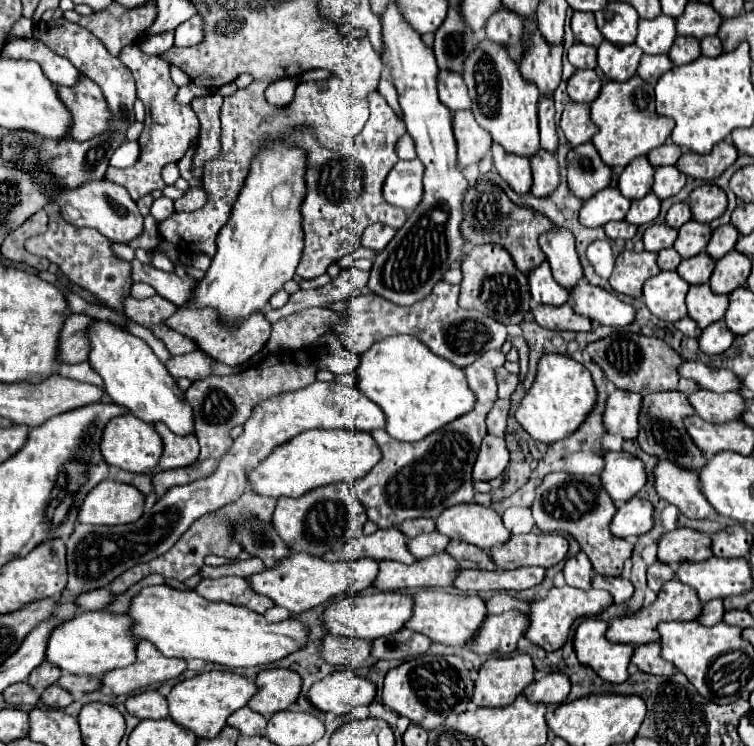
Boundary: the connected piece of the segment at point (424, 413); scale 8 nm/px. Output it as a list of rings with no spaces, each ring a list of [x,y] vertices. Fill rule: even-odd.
[[[390,335],[360,355],[358,389],[386,415],[386,431],[398,441],[420,441],[472,409],[472,395],[464,371],[434,355],[414,335]]]

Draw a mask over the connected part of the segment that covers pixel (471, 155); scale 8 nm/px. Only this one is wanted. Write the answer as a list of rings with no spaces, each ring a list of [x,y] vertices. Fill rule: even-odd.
[[[456,111],[454,113],[454,135],[456,135],[456,143],[458,143],[458,165],[466,167],[470,163],[478,163],[482,157],[488,155],[490,145],[492,145],[492,137],[488,135],[488,131],[484,131],[472,111]]]

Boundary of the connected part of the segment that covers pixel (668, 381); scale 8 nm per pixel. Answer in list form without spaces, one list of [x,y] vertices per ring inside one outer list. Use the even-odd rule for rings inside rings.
[[[612,331],[610,335],[594,343],[588,343],[586,351],[592,357],[592,361],[600,365],[604,375],[618,389],[626,389],[626,391],[640,393],[640,395],[646,395],[652,391],[692,393],[698,389],[696,383],[678,375],[676,367],[682,363],[682,357],[676,351],[672,351],[672,347],[668,347],[662,339],[646,337],[646,335],[630,333],[630,331]]]

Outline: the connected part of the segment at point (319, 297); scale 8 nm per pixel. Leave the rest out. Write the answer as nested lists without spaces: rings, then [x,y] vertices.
[[[356,267],[342,269],[340,275],[324,287],[310,289],[310,291],[304,291],[304,289],[296,291],[294,295],[290,295],[290,301],[282,309],[268,307],[264,311],[264,317],[270,323],[274,323],[274,321],[280,321],[282,317],[288,317],[288,315],[308,309],[308,307],[324,307],[324,305],[330,305],[336,301],[346,301],[354,289],[366,287],[366,283],[368,283],[368,273],[364,273]]]

